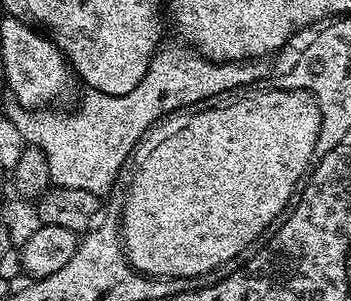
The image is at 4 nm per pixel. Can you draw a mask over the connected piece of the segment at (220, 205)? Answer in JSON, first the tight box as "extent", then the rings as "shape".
{"extent":[119,87,321,278],"shape":[[[272,87],[256,89],[249,91],[254,91],[254,93],[249,93],[246,97],[234,96],[229,99],[234,99],[234,101],[229,101],[226,105],[209,103],[204,107],[193,107],[188,111],[181,111],[170,116],[164,122],[166,125],[165,130],[161,133],[161,138],[138,159],[137,166],[134,167],[133,174],[129,177],[129,186],[125,189],[125,206],[121,209],[121,221],[119,220],[119,232],[121,243],[125,247],[125,257],[132,263],[134,269],[146,273],[149,277],[194,278],[207,271],[215,271],[219,263],[227,259],[235,259],[235,255],[239,255],[243,247],[254,244],[265,232],[265,228],[287,207],[295,187],[305,176],[314,160],[315,143],[319,139],[321,130],[319,103],[306,89],[274,89]]]}

